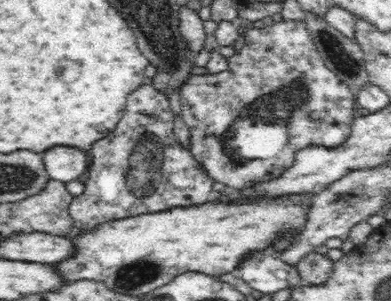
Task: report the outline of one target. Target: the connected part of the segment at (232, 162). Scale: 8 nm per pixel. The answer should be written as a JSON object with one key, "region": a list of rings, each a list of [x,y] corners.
{"region":[[[283,19],[264,28],[253,27],[246,30],[244,34],[244,45],[238,53],[228,58],[228,69],[217,74],[193,75],[190,76],[177,90],[180,96],[181,112],[183,122],[190,130],[188,147],[195,161],[207,171],[207,175],[213,180],[237,191],[248,189],[261,182],[269,182],[279,178],[283,171],[293,165],[294,157],[299,150],[309,146],[321,146],[327,149],[339,148],[351,132],[352,122],[358,116],[353,109],[356,101],[355,90],[346,85],[332,70],[324,65],[322,56],[313,44],[313,39],[307,30],[305,21],[293,21]]]}

